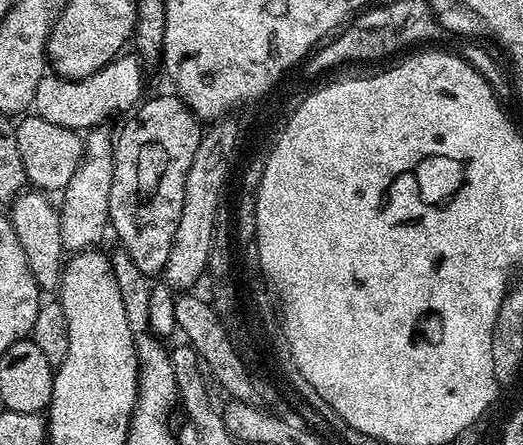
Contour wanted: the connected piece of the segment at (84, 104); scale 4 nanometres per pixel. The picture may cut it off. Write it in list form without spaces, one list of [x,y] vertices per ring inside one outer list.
[[[126,57],[115,58],[103,70],[98,70],[87,78],[59,78],[53,72],[47,73],[40,80],[40,84],[36,84],[33,113],[39,118],[48,120],[48,124],[60,124],[60,128],[85,132],[103,125],[109,114],[125,115],[133,111],[144,98],[144,93],[142,94],[144,66],[137,57]]]

